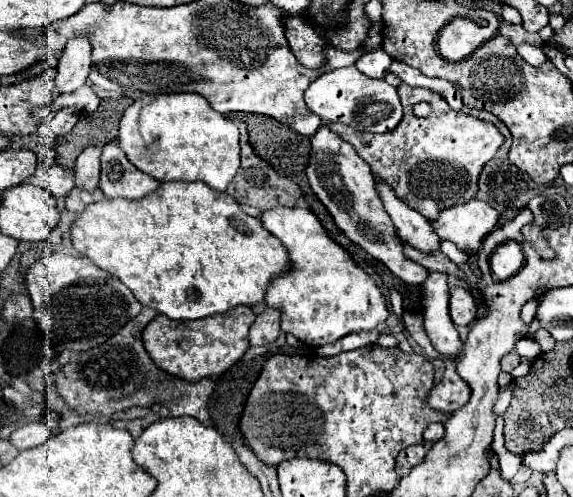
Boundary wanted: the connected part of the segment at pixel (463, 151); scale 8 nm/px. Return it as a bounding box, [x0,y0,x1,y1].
[329,83,503,221]

